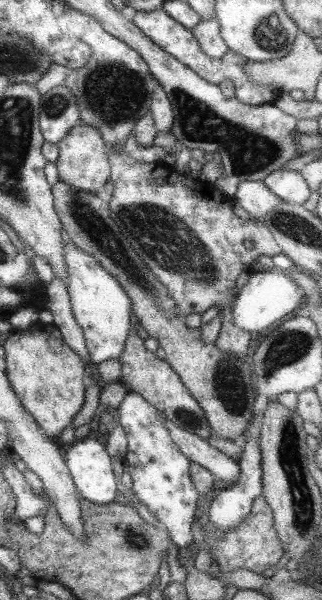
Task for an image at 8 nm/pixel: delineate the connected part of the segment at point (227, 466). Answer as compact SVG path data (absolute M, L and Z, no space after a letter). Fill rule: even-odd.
M161 415L164 419L165 430L172 437L172 441L188 457L191 464L197 463L205 467L217 481L223 481L229 485L235 484L239 476L237 461L233 461L211 445L207 439L199 438L182 428L175 426L172 422Z

